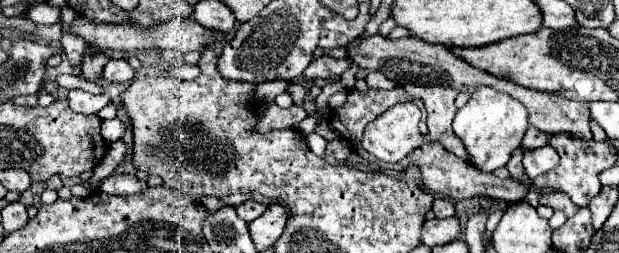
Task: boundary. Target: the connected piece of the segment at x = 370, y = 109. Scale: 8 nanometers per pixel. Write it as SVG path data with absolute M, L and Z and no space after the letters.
M397 85L395 89L391 90L376 90L369 89L369 91L357 91L357 89L351 89L349 93L347 93L347 101L341 105L341 107L337 107L337 109L333 109L333 113L331 113L331 125L335 127L335 131L343 137L343 139L347 139L347 141L351 141L351 145L355 147L355 151L363 157L363 159L369 159L369 153L359 145L359 141L361 141L361 135L363 135L363 131L365 131L365 127L367 127L367 123L370 123L377 119L380 114L385 113L387 109L391 108L397 103L403 103L407 101L407 103L415 103L419 109L421 109L421 123L419 123L419 131L421 133L427 133L427 125L425 125L425 107L423 107L423 101L421 99L415 99L415 97L411 97L401 85Z

